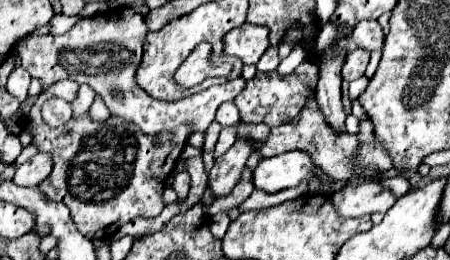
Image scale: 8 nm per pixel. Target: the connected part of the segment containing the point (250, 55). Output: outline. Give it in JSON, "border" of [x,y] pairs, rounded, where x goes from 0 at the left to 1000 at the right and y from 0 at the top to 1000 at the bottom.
{"border":[[[540,88],[540,104],[513,112],[496,142],[496,204],[531,219],[544,250],[571,250],[576,219],[598,181],[593,104]]]}

